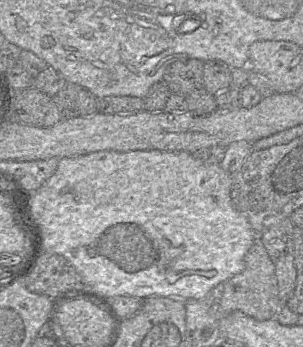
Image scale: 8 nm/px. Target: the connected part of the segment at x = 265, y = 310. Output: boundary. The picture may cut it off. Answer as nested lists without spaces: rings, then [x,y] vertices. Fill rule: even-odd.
[[[259,240],[250,247],[245,255],[244,270],[224,282],[224,293],[218,303],[223,313],[241,311],[259,321],[275,319],[280,309],[285,306],[279,297],[275,266]]]

